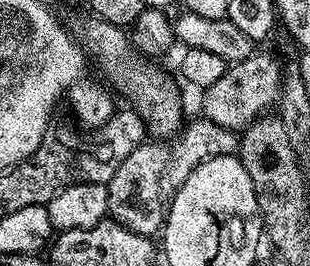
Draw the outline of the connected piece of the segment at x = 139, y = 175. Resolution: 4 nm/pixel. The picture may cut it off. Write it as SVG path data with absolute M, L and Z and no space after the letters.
M197 118L191 123L189 120L173 142L144 141L136 149L132 149L132 153L128 153L128 157L124 157L124 161L120 161L120 169L116 169L116 173L112 175L112 181L106 184L108 215L113 222L124 225L134 233L140 233L147 237L157 236L163 230L168 204L176 188L184 185L184 181L188 181L192 169L196 169L204 161L217 155L233 155L237 152L239 136L235 132L216 125L211 119Z

